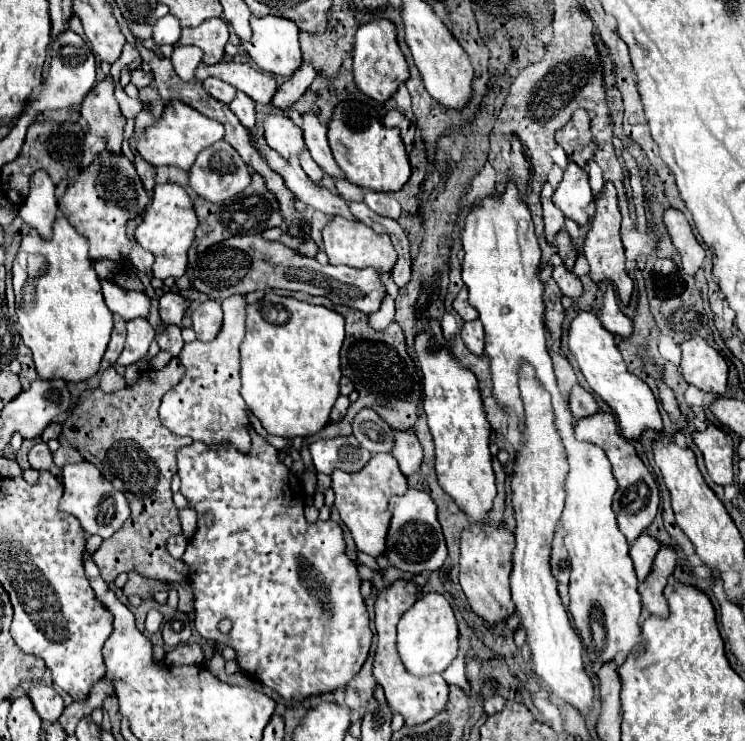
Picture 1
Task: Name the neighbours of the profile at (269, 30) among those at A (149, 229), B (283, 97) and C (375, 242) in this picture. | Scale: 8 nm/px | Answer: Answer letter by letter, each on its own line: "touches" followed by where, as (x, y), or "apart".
A: apart
B: touches (295, 71)
C: apart

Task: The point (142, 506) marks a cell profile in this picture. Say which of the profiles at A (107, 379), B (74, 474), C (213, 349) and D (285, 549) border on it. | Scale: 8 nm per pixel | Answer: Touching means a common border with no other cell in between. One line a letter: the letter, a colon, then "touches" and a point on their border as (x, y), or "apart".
A: touches (113, 391)
B: touches (116, 489)
C: touches (163, 397)
D: touches (176, 454)

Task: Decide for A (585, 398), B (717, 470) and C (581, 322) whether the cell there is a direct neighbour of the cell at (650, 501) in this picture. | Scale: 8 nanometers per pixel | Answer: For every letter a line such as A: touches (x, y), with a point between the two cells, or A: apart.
A: touches (587, 417)
B: apart
C: touches (620, 430)

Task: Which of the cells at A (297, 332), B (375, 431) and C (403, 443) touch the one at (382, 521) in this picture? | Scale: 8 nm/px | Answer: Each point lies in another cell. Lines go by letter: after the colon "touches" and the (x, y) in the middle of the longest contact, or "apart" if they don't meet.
A: apart
B: touches (381, 452)
C: touches (398, 465)

